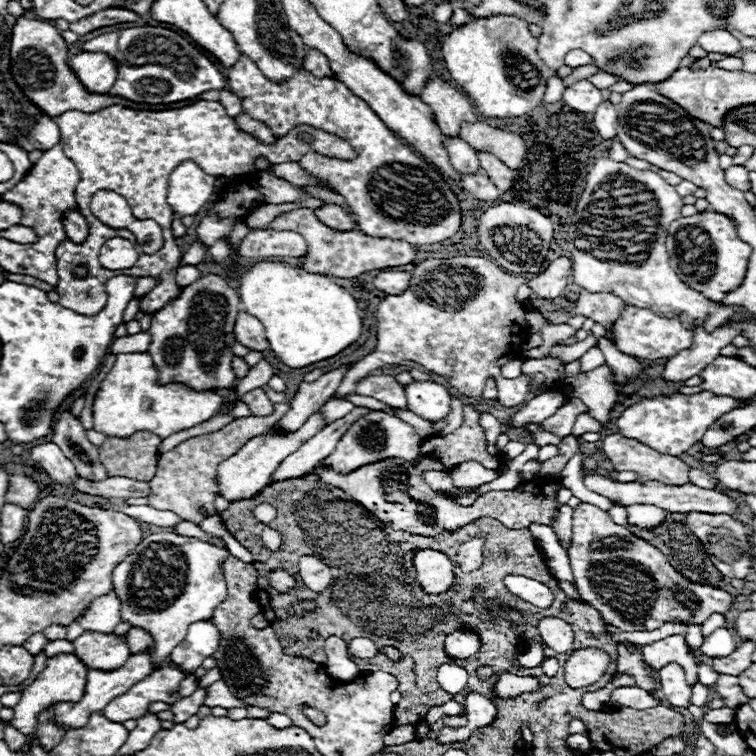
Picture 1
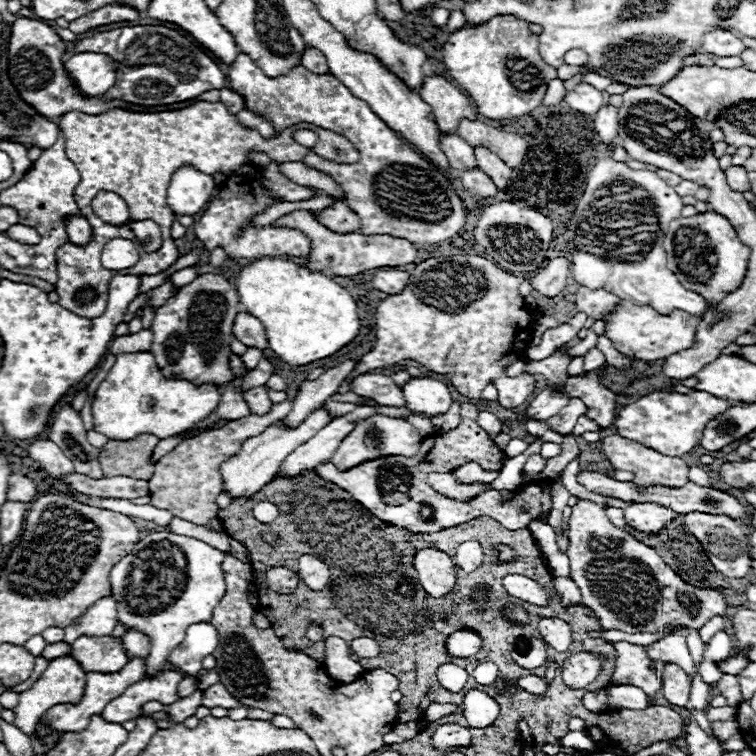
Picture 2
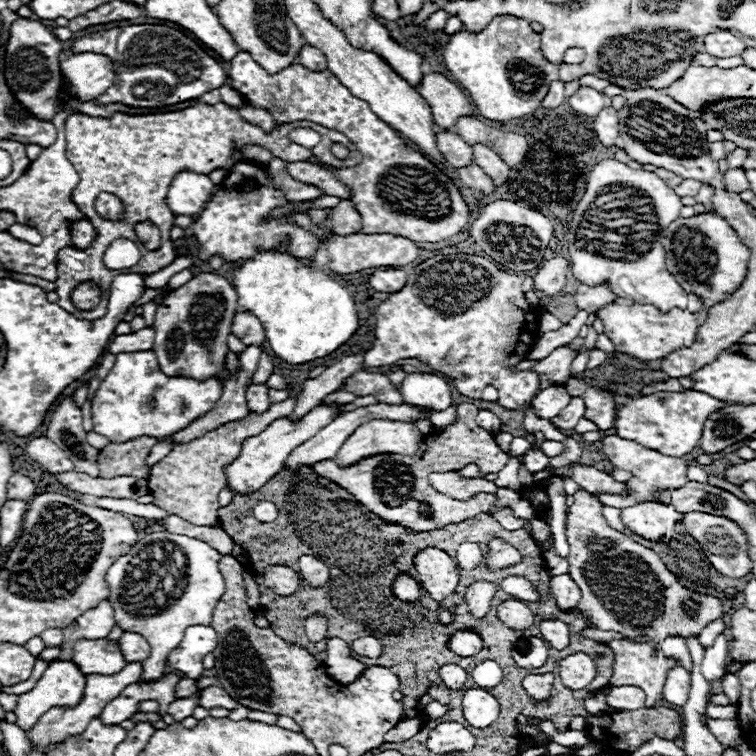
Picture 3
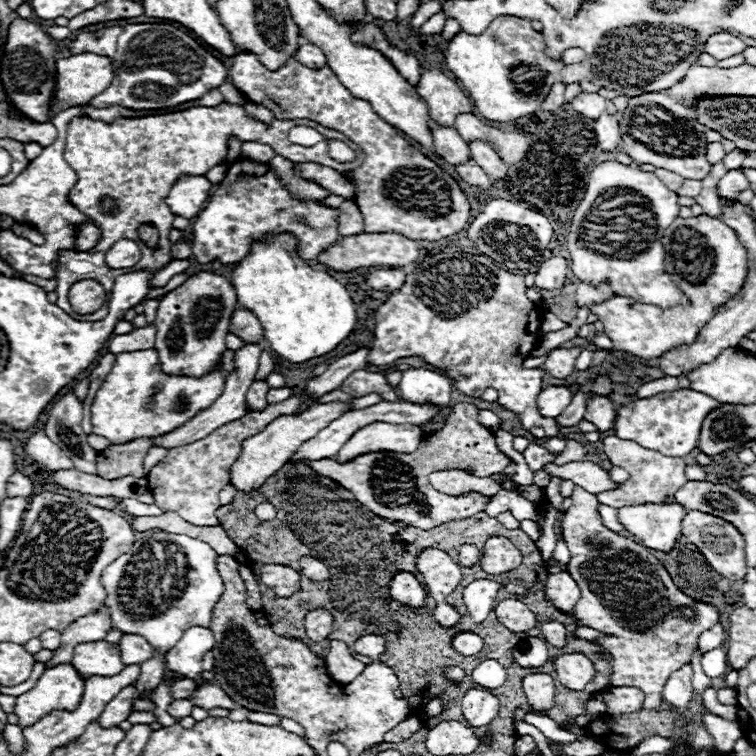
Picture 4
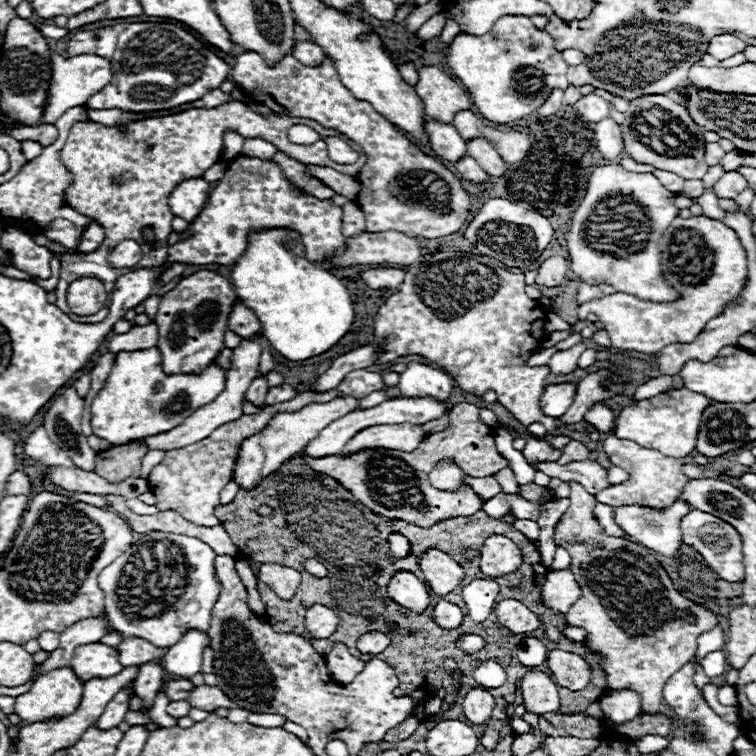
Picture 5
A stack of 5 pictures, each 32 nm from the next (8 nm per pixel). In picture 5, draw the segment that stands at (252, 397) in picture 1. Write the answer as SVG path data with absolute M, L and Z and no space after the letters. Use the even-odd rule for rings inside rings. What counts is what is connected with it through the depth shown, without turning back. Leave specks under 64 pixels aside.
M256 376L250 384L250 388L246 390L246 400L250 400L252 404L264 404L266 392L268 392L266 376Z

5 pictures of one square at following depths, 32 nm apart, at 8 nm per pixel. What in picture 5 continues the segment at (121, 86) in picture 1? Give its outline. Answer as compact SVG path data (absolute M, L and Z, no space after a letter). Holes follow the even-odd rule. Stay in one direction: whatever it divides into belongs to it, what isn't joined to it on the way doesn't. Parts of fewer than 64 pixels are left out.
M136 22L116 24L98 30L80 30L68 40L68 56L96 54L106 56L114 66L120 66L110 84L88 98L84 108L88 110L110 110L120 108L124 112L154 112L176 108L186 102L200 100L206 92L220 88L230 74L230 64L216 56L210 48L174 24L158 22Z

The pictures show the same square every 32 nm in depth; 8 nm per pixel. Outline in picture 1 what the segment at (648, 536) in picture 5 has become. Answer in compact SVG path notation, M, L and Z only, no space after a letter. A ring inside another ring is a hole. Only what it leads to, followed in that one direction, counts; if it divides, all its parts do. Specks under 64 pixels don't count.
M632 504L632 506L626 506L626 512L628 512L628 524L646 528L646 530L658 528L670 514L668 510L658 508L654 504Z

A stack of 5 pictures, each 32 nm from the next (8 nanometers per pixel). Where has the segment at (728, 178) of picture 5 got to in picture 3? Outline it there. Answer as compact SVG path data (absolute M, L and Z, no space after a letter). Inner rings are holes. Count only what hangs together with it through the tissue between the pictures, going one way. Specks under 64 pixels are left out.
M730 168L724 174L724 178L722 178L722 186L730 194L740 194L740 192L744 192L744 190L750 188L750 184L748 184L746 174L744 174L742 168Z

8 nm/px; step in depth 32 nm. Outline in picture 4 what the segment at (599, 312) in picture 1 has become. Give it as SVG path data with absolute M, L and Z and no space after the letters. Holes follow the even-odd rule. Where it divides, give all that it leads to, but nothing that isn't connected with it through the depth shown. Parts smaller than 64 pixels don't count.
M580 284L578 292L576 292L576 302L578 306L584 304L592 304L592 302L602 302L606 298L610 298L614 292L608 284L598 284L598 286L590 286L590 284Z

